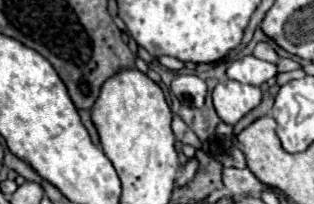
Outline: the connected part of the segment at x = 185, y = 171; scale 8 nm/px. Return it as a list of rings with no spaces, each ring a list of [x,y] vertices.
[[[192,158],[192,160],[188,160],[188,164],[186,166],[182,166],[180,168],[180,174],[178,174],[178,186],[182,186],[182,184],[186,184],[188,180],[192,180],[192,176],[194,176],[194,172],[196,172],[196,168],[198,168],[198,160],[196,158]]]

